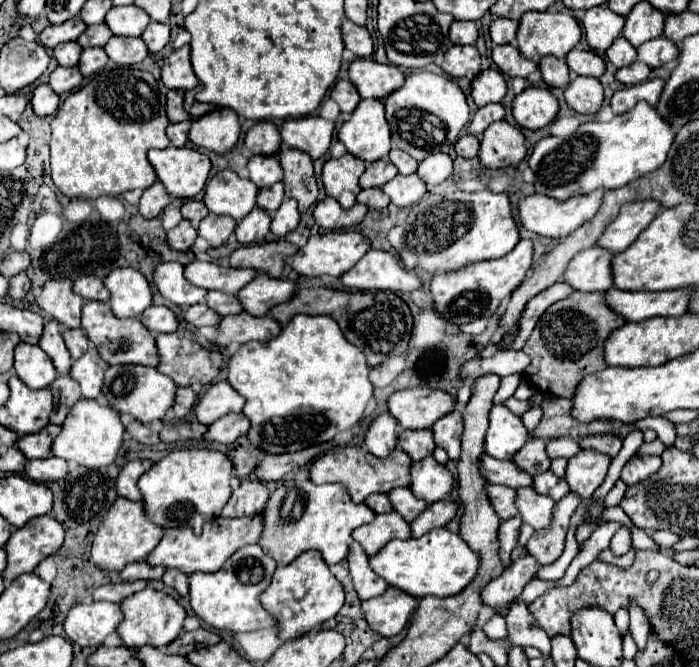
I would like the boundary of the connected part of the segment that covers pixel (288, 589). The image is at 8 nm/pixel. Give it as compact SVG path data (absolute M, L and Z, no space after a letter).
M302 553L292 561L292 565L282 565L276 569L272 583L260 595L262 607L274 617L280 627L280 639L290 641L310 633L316 625L332 619L344 605L344 591L340 581L330 573L330 569L320 561L320 553Z

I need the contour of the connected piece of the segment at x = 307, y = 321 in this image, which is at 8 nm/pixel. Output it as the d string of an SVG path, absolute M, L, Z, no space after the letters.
M296 315L288 321L286 327L282 327L280 335L274 337L272 341L268 343L260 343L260 341L252 341L252 343L244 343L228 361L228 383L246 399L246 405L242 409L242 413L248 417L250 421L250 429L246 433L248 441L252 447L260 447L264 453L274 453L274 455L280 455L280 453L294 453L294 451L302 451L306 447L314 447L318 443L328 443L338 431L346 431L346 429L352 429L364 415L364 409L374 393L374 387L368 379L368 365L364 361L364 353L360 353L354 345L348 345L346 337L340 333L340 327L336 325L336 321L332 317L324 317L324 315Z

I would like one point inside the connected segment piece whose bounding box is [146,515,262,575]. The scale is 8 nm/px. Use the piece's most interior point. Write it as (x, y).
(180, 549)

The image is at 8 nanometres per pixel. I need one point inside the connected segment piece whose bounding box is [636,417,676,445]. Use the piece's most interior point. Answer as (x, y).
(666, 430)

